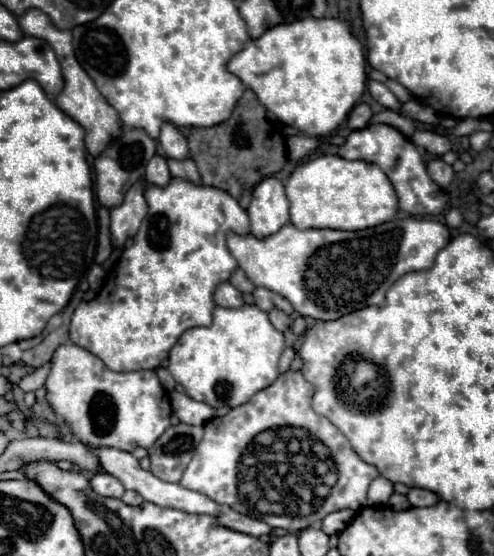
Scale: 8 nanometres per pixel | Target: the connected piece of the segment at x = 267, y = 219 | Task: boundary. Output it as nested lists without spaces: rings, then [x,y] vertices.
[[[266,177],[254,187],[248,217],[252,235],[256,237],[268,237],[288,223],[288,199],[284,185],[276,177]]]

